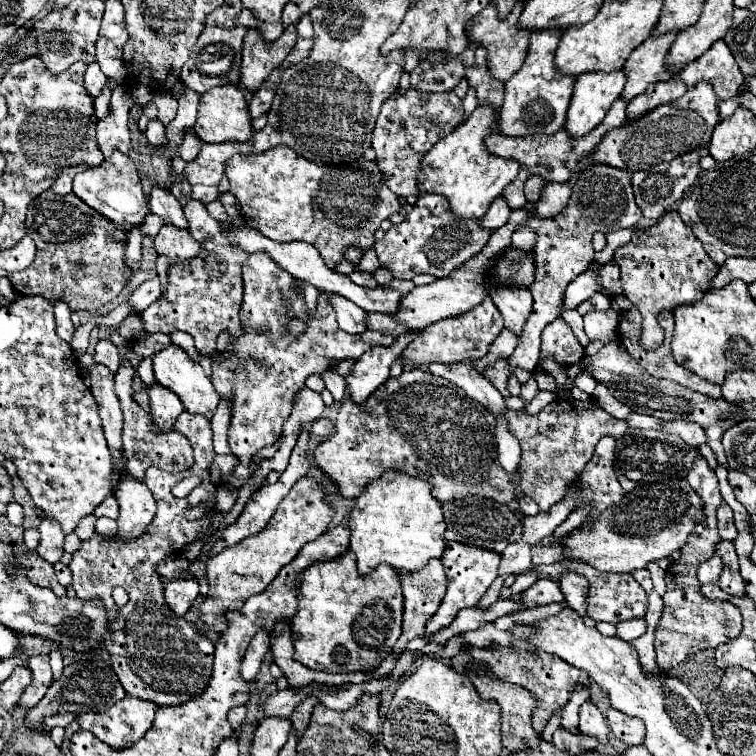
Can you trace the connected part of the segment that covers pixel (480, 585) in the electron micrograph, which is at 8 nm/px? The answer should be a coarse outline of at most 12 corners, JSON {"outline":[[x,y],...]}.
{"outline":[[447,543],[449,585],[425,639],[477,607],[497,577],[493,551]]}

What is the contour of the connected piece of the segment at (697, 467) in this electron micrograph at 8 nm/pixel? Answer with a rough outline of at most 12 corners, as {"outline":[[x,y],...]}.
{"outline":[[699,455],[687,483],[705,523],[667,569],[655,653],[663,671],[741,633],[741,613],[701,595],[697,567],[721,541],[721,493]]}

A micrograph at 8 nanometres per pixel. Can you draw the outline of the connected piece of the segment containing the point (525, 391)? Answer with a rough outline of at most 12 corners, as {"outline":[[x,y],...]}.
{"outline":[[535,379],[521,387],[521,399],[527,405],[539,393]]}

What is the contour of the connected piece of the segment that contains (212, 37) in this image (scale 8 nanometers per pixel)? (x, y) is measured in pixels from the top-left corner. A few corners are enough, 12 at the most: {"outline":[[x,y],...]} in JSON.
{"outline":[[205,27],[181,69],[195,93],[241,75],[247,29]]}

